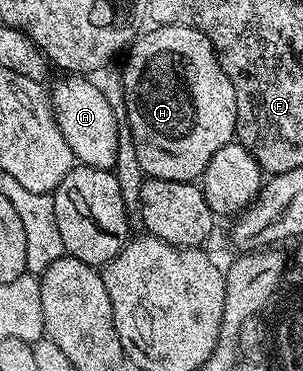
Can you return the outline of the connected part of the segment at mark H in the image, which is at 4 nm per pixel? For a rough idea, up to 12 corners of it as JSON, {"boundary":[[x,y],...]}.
{"boundary":[[198,28],[121,68],[146,177],[193,182],[234,143],[235,86]]}

